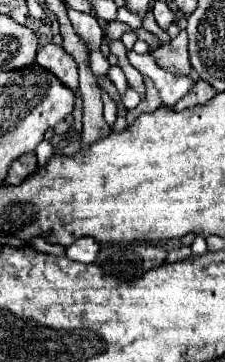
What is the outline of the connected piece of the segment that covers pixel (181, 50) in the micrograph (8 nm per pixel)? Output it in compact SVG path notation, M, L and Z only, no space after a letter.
M181 31L169 43L163 43L161 47L157 47L151 55L155 57L157 63L161 63L165 69L169 69L173 73L189 75L189 71L191 71L191 63L187 57L187 33L185 31Z

